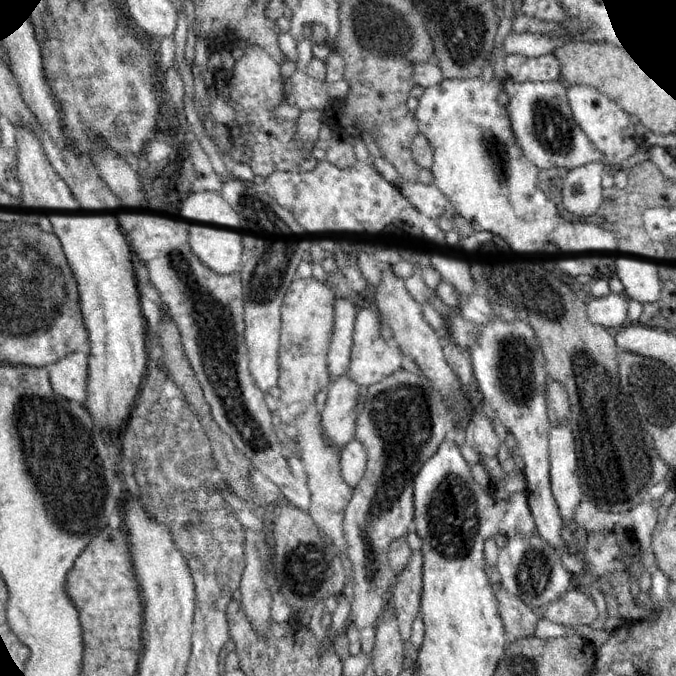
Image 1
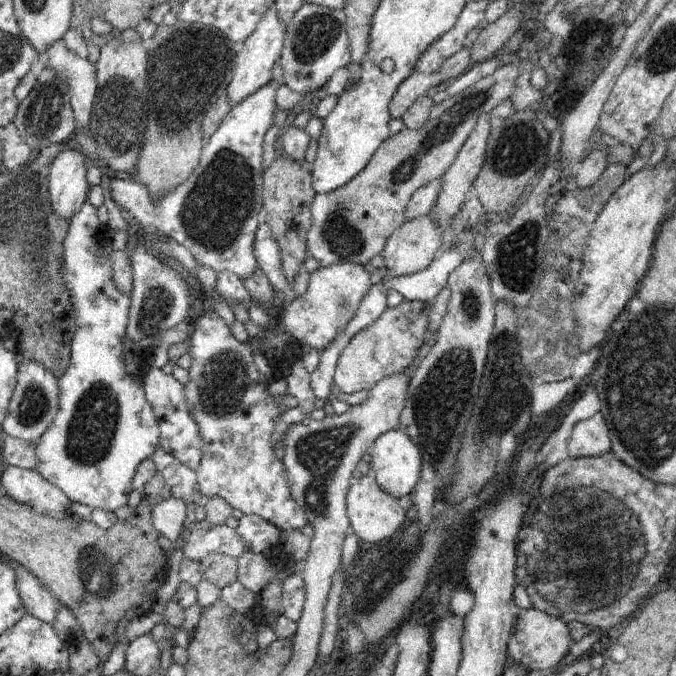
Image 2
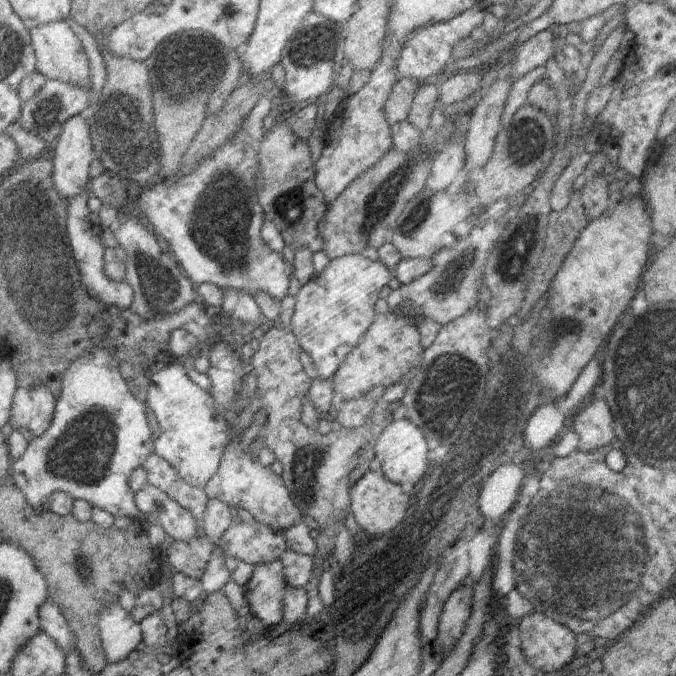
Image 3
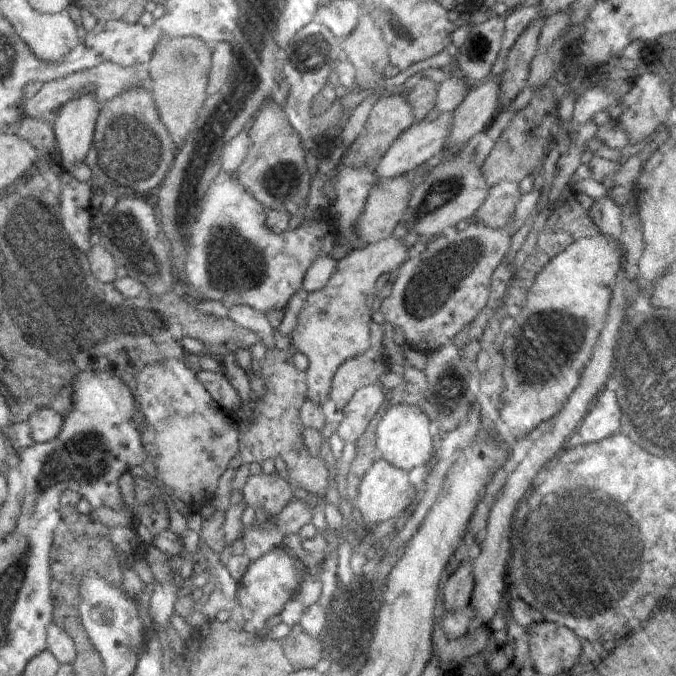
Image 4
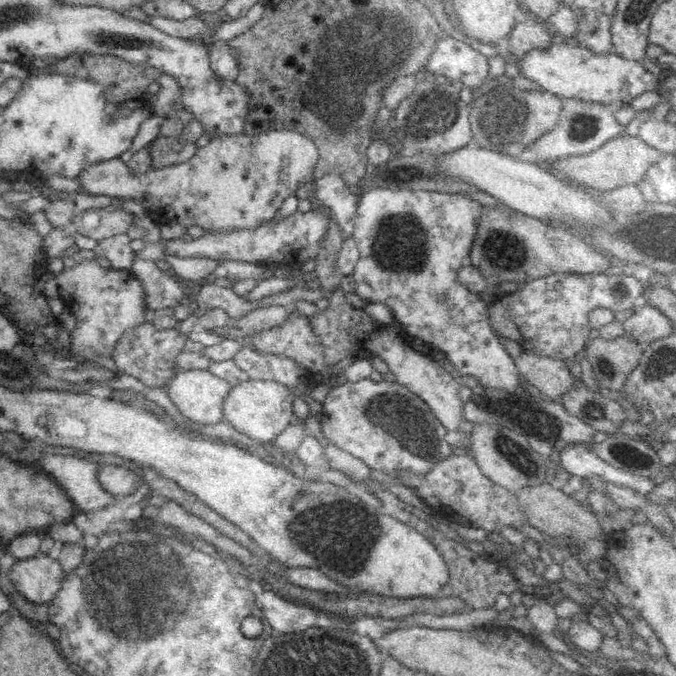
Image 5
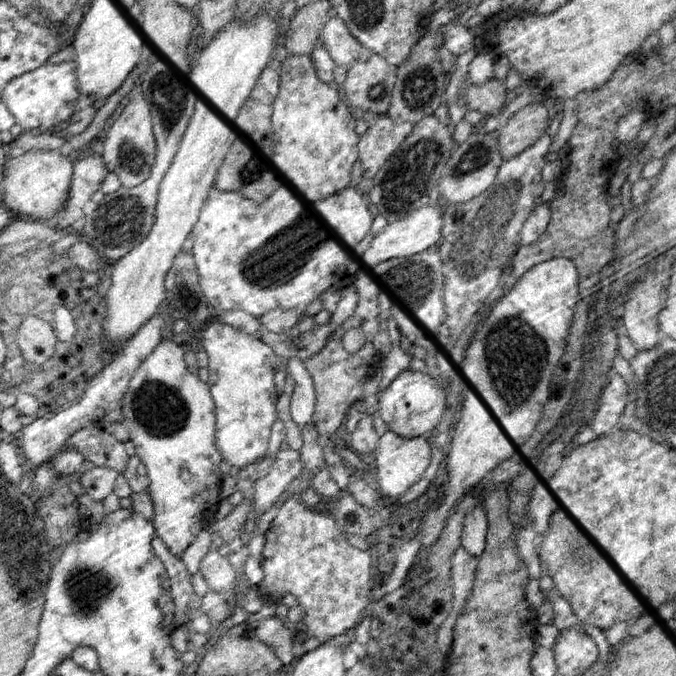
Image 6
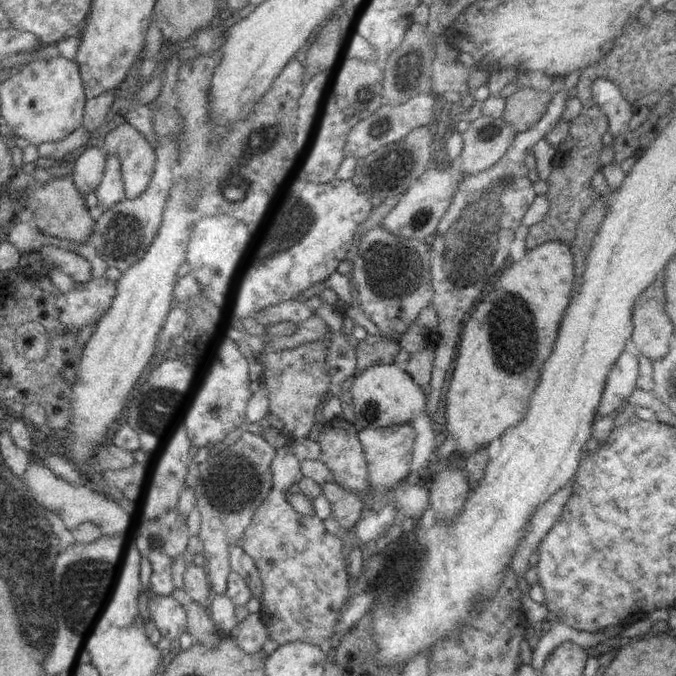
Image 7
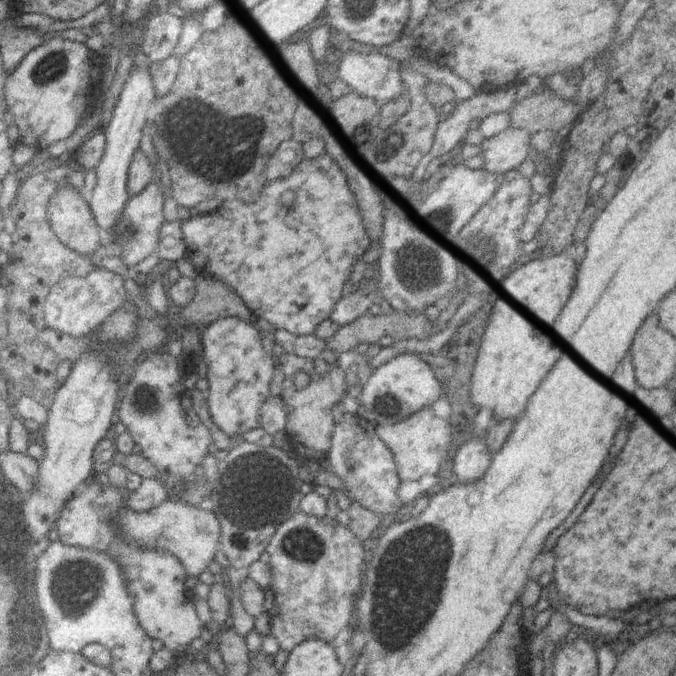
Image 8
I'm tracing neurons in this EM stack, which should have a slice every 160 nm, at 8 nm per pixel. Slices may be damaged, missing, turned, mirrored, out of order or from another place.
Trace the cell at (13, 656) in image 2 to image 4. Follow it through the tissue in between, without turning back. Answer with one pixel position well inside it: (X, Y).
(39, 675)

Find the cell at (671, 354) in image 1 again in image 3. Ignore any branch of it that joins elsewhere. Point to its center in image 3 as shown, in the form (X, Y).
(60, 55)

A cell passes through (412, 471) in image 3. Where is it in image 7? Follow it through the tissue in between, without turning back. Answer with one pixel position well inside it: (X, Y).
(386, 396)

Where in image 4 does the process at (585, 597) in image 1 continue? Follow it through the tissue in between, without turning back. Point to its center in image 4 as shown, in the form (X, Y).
(341, 16)

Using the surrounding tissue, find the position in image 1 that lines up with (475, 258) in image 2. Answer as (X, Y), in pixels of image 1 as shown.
(272, 471)

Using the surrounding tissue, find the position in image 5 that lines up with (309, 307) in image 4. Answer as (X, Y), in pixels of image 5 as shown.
(367, 307)

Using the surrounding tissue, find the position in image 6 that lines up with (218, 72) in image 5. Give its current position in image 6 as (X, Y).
(69, 438)

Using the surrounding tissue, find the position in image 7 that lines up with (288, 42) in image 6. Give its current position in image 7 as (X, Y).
(311, 41)

